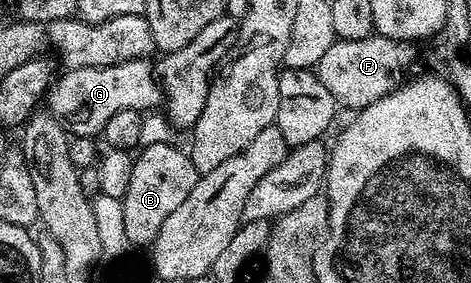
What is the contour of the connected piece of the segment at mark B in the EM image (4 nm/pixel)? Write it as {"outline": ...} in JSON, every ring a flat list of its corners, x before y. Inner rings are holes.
{"outline":[[164,141,147,145,135,154,130,185,123,197,123,222,131,244,136,247,151,246,158,231,162,231,162,223,166,223,166,219,186,200,186,195,194,191,198,176,191,156,185,150,183,153]]}

